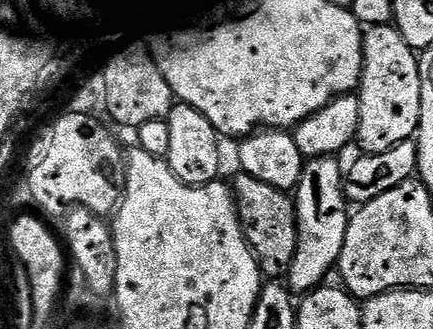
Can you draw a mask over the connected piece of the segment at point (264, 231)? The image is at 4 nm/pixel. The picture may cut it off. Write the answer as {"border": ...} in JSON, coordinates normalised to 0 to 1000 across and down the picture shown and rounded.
{"border":[[[564,523],[550,532],[550,541],[533,553],[533,574],[540,602],[547,605],[557,690],[570,742],[594,775],[603,830],[614,848],[656,848],[681,790],[691,729],[684,611],[661,581],[626,571],[626,559],[607,559],[607,547],[589,547]]]}

